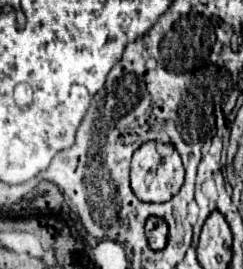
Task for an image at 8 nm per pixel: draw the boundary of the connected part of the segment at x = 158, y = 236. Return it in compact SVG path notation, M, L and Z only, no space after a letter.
M150 216L146 222L146 238L152 250L162 250L168 242L168 224L158 216Z

